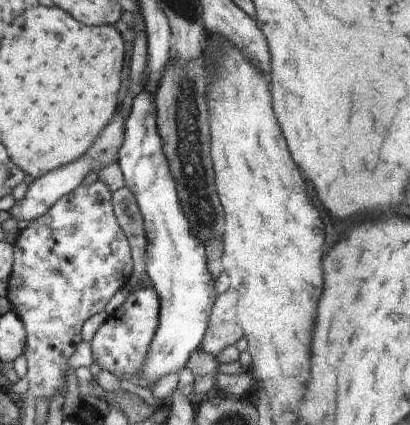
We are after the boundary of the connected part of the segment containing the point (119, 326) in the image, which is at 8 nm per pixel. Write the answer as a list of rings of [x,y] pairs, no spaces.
[[[138,286],[131,291],[121,308],[115,310],[106,323],[97,331],[91,344],[93,346],[94,363],[115,374],[117,379],[127,380],[140,387],[152,390],[154,385],[149,385],[144,380],[143,357],[147,344],[160,325],[160,296],[151,287]]]

